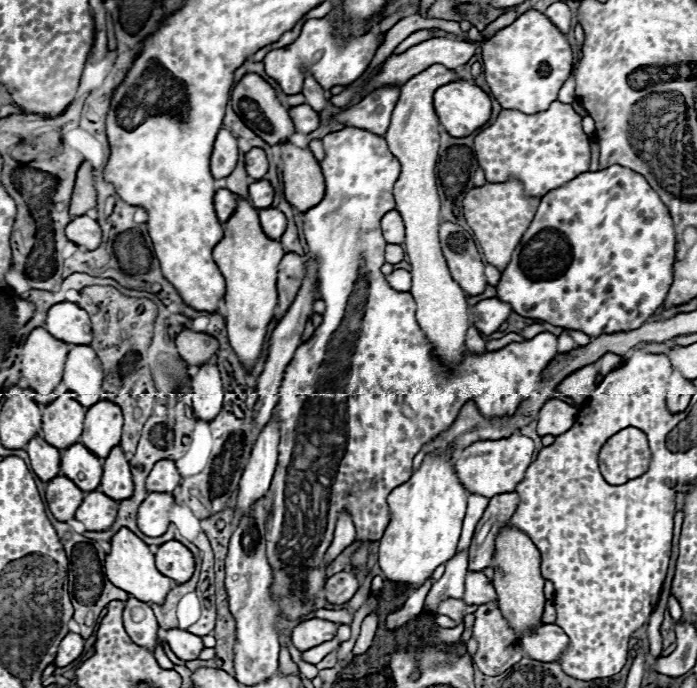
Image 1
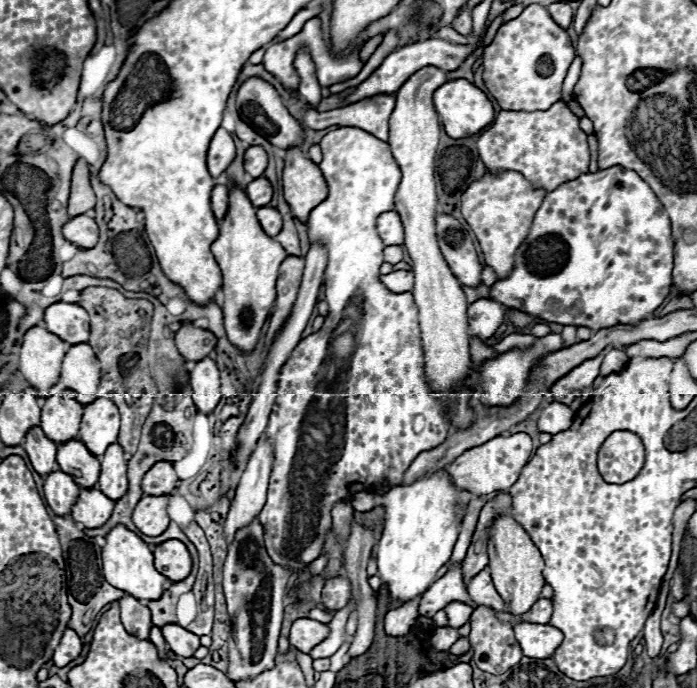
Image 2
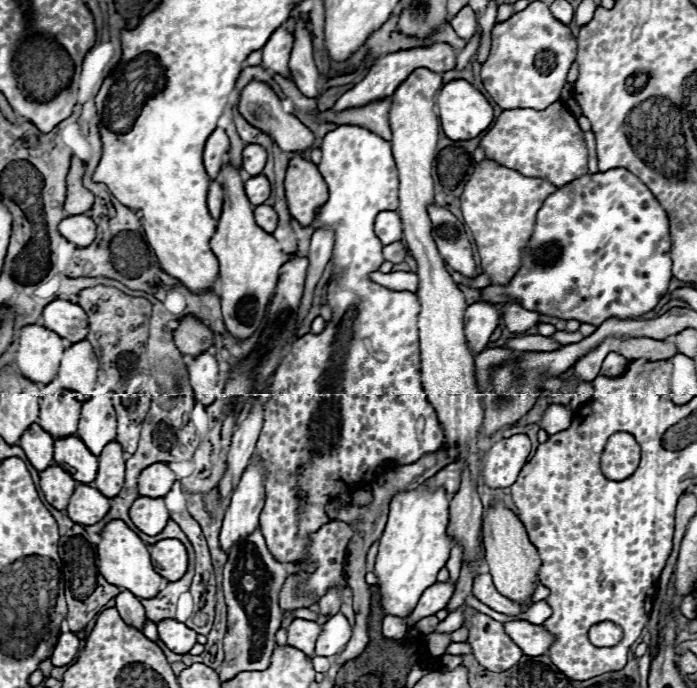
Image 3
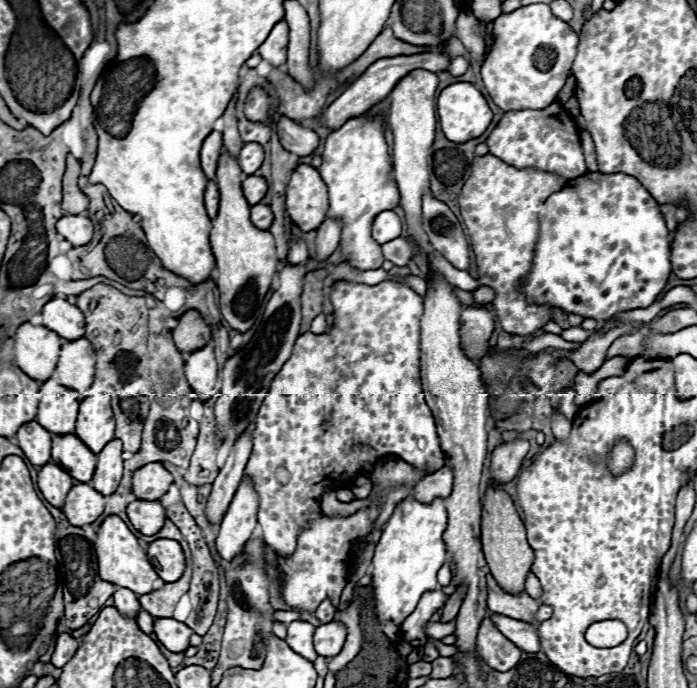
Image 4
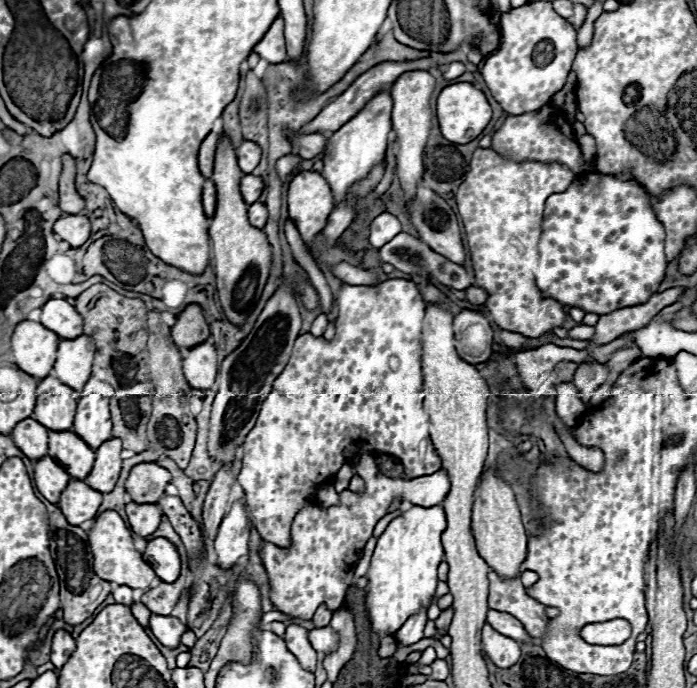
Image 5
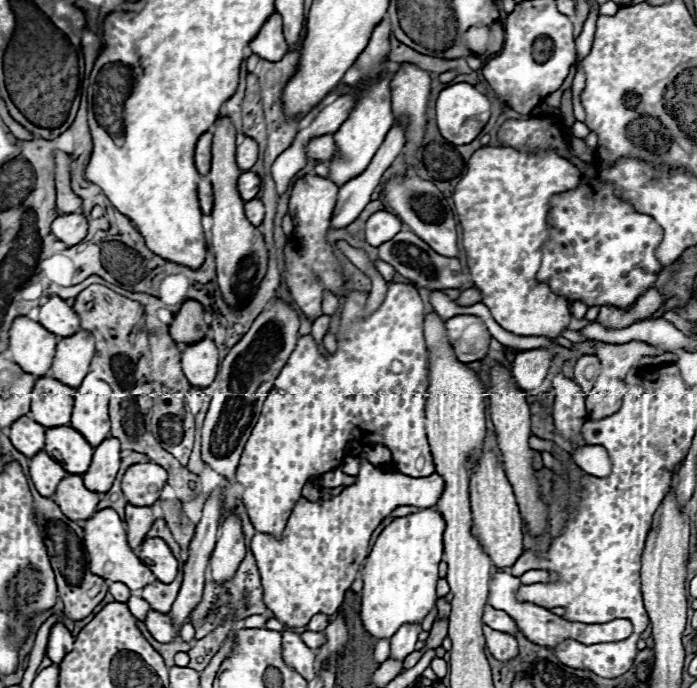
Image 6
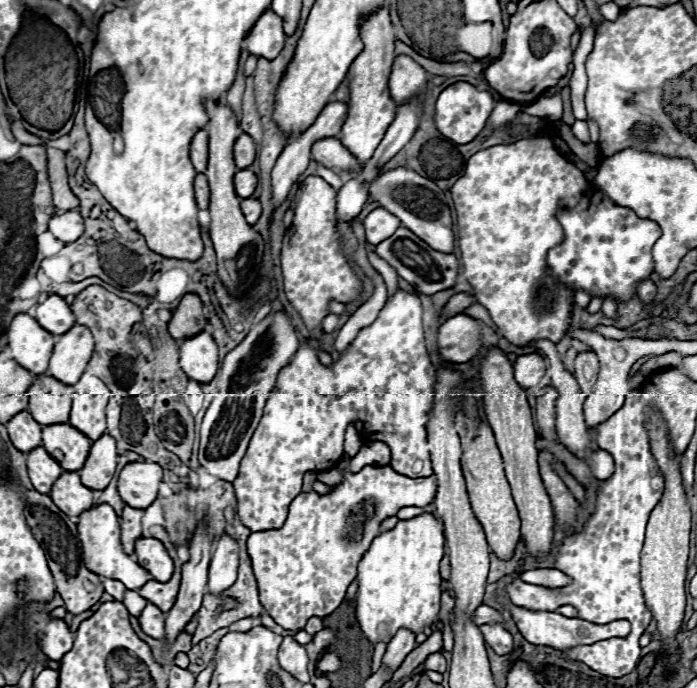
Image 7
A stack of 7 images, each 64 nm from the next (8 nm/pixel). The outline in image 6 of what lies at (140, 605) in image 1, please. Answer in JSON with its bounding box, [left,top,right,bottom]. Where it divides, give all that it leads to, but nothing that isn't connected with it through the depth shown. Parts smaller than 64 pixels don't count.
[110,582,130,602]

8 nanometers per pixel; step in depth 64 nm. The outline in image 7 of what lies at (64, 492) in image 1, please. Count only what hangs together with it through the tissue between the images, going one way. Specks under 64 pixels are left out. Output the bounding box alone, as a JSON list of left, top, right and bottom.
[28,446,64,494]

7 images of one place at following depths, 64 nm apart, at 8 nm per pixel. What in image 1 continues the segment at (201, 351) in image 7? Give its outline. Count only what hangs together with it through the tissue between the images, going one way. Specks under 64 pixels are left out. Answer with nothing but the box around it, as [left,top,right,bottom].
[192,364,224,420]

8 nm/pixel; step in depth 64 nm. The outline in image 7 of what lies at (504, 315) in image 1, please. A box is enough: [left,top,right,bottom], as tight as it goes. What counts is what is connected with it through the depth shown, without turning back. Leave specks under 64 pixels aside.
[436,314,482,364]

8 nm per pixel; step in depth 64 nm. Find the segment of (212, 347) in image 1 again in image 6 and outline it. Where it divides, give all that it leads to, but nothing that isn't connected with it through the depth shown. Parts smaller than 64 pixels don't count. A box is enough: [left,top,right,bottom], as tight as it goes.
[170,300,208,344]

